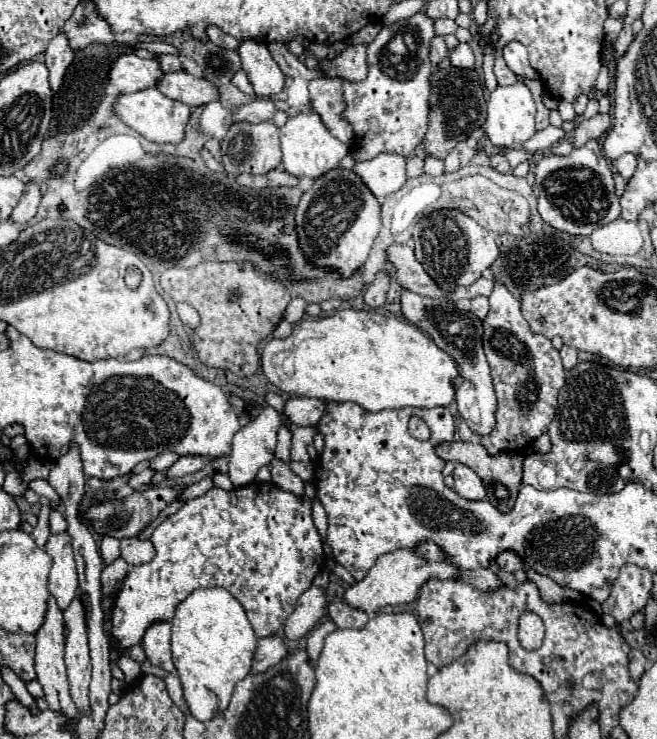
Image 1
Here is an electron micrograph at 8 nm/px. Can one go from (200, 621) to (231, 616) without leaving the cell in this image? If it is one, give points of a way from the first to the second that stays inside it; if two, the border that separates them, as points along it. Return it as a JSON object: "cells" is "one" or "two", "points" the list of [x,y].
{"cells":"one","points":[[217,615]]}

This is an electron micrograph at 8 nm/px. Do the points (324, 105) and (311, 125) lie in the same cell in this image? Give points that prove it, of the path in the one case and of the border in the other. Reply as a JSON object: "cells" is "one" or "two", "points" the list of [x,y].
{"cells":"two","points":[[312,111],[318,113],[326,129],[329,129],[329,132],[336,139],[352,146]]}

